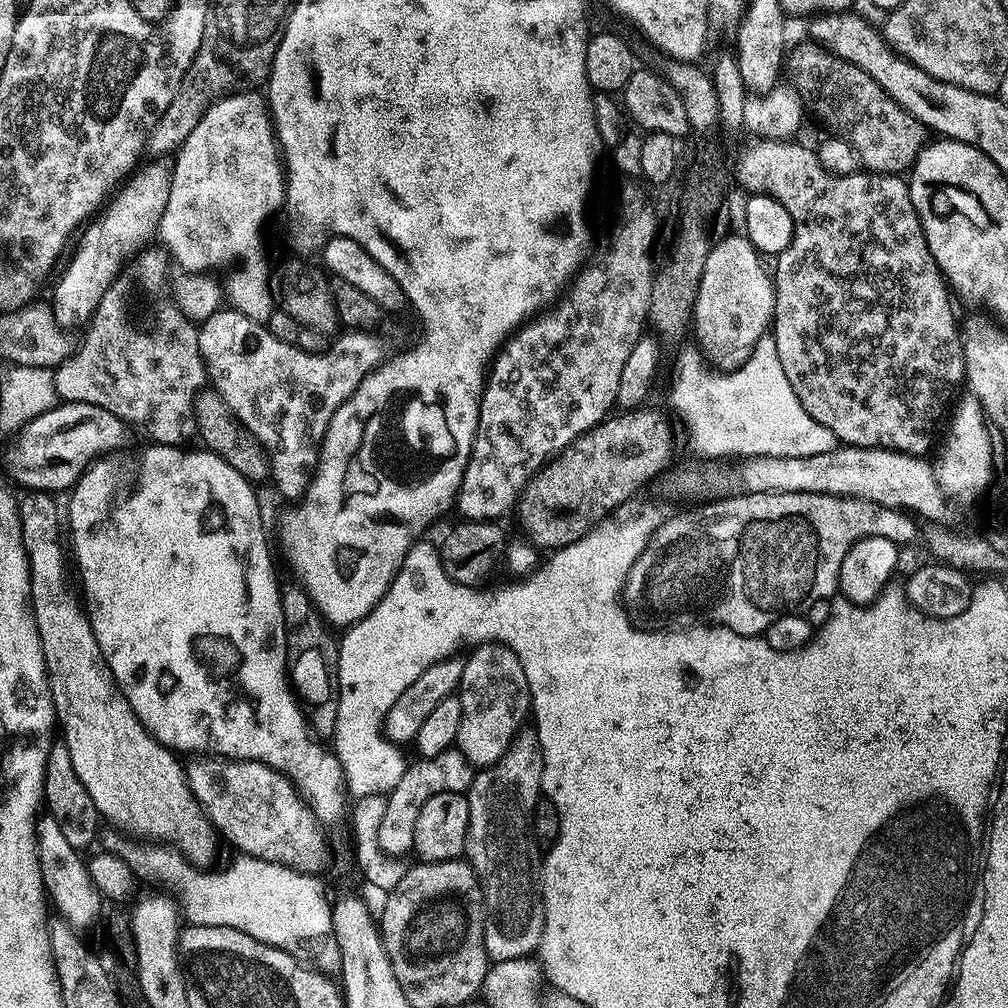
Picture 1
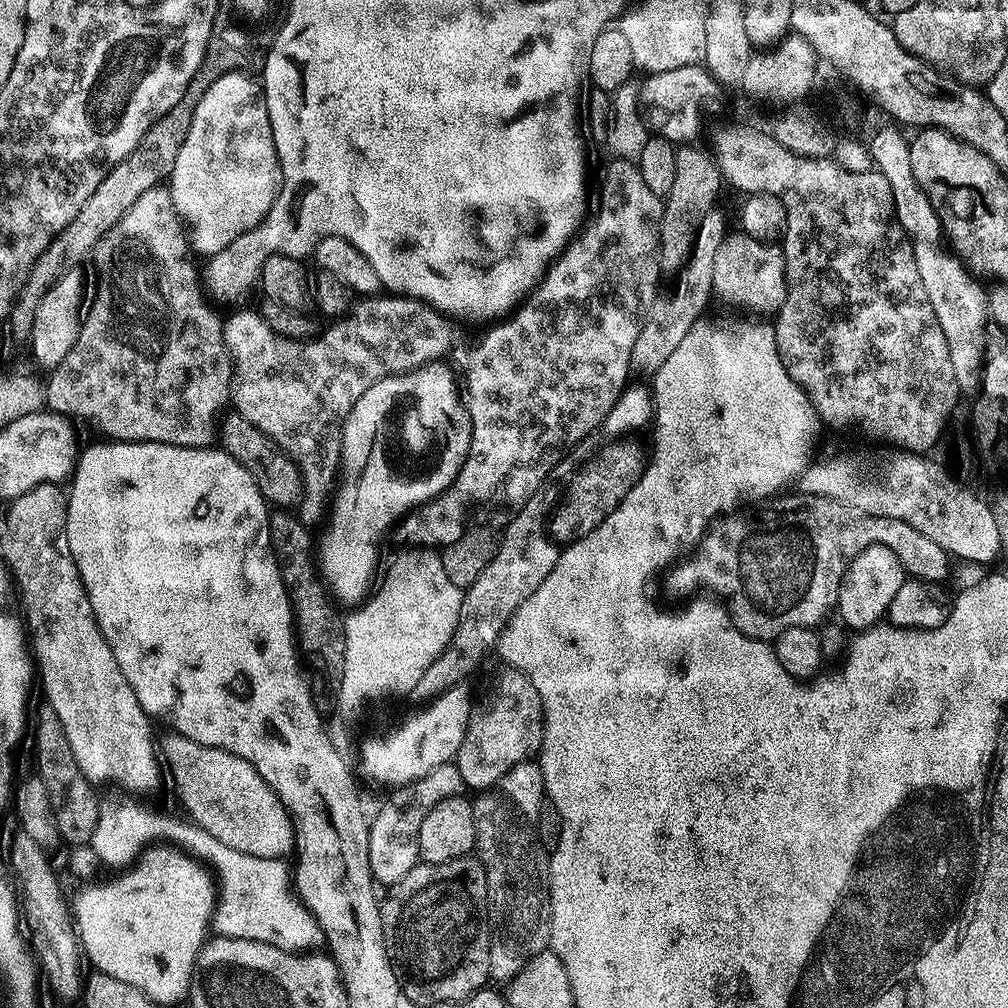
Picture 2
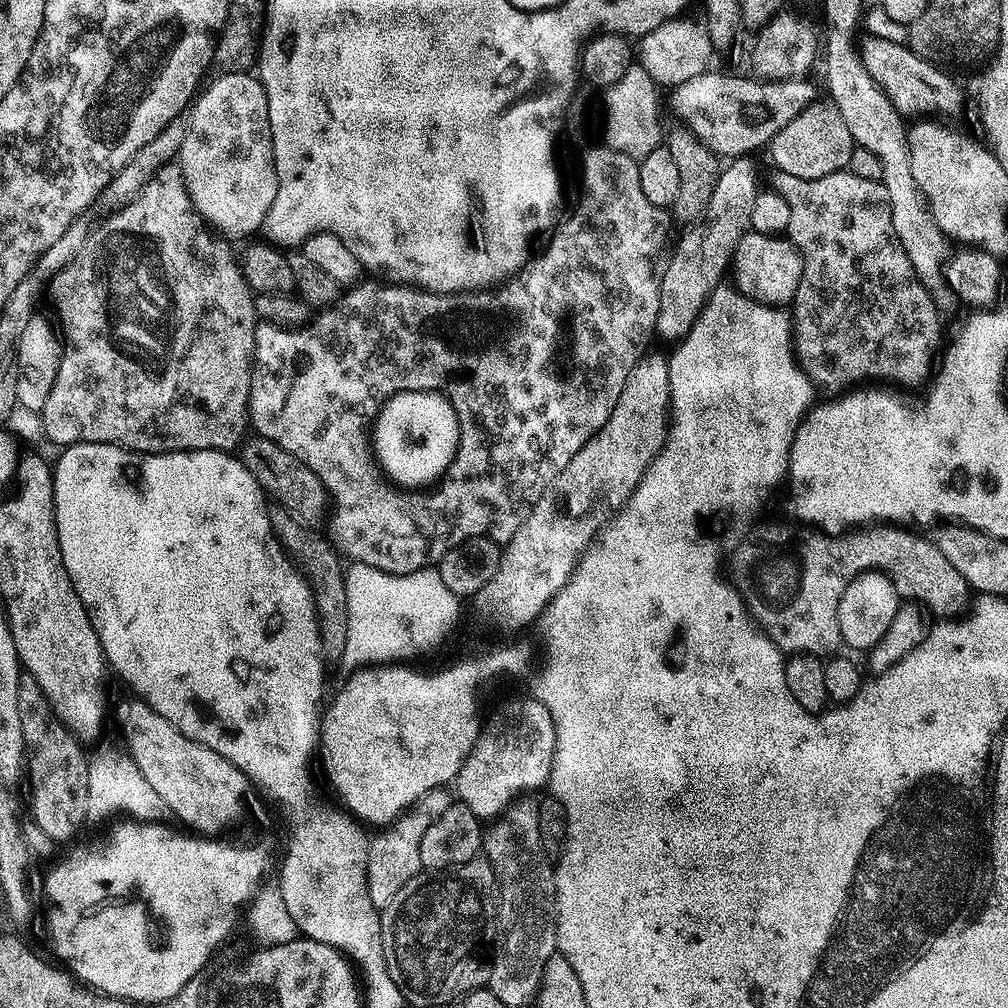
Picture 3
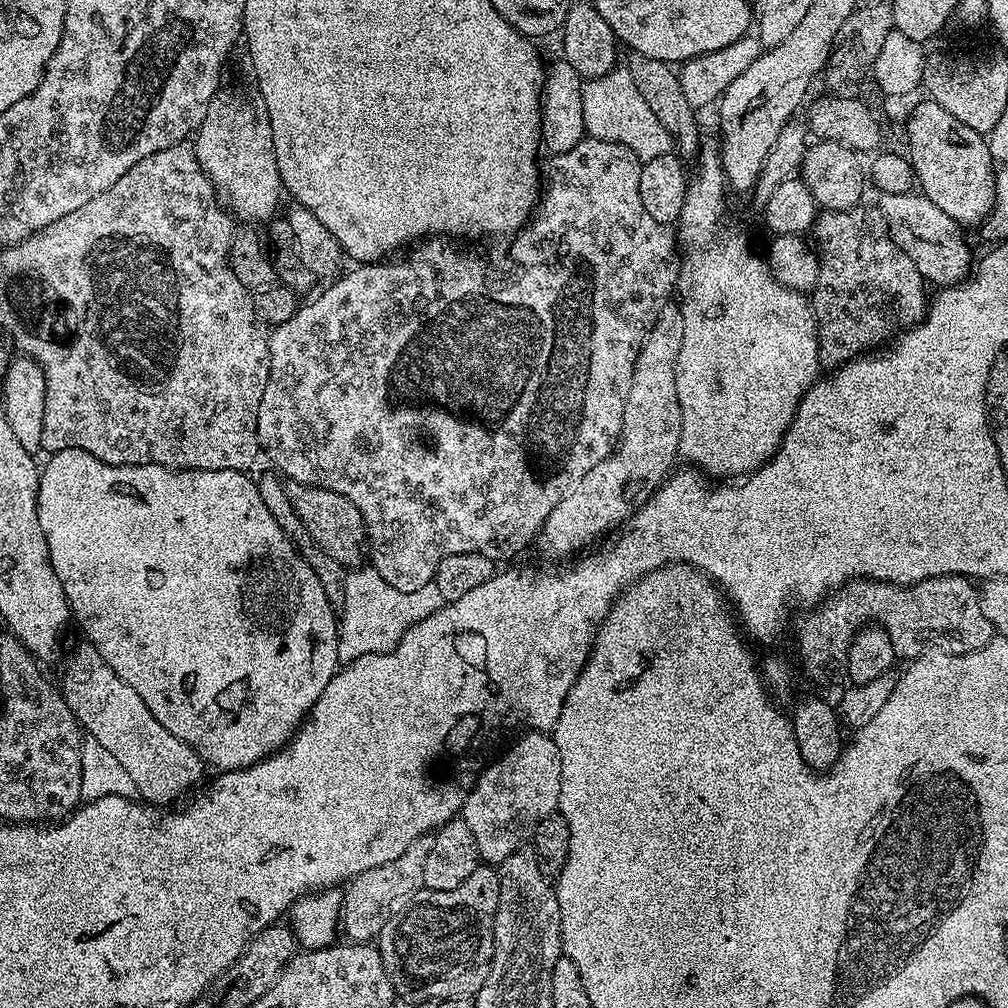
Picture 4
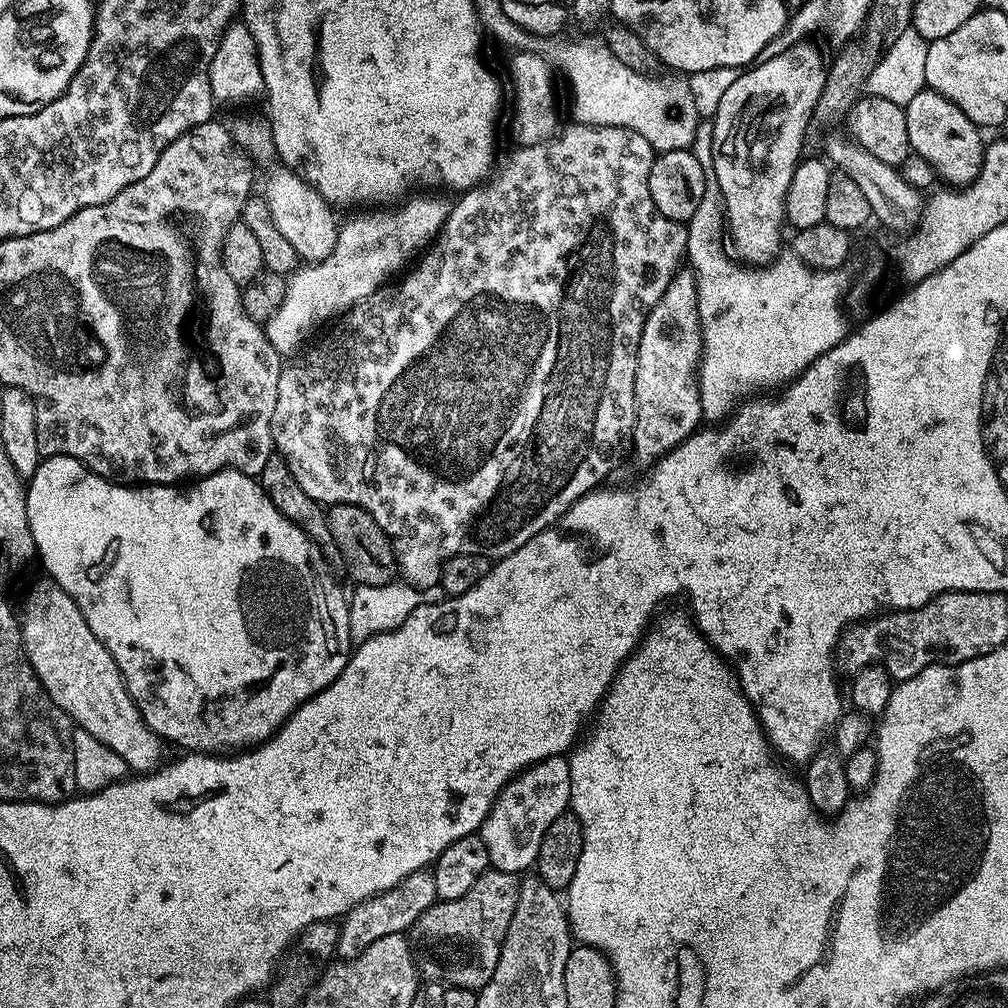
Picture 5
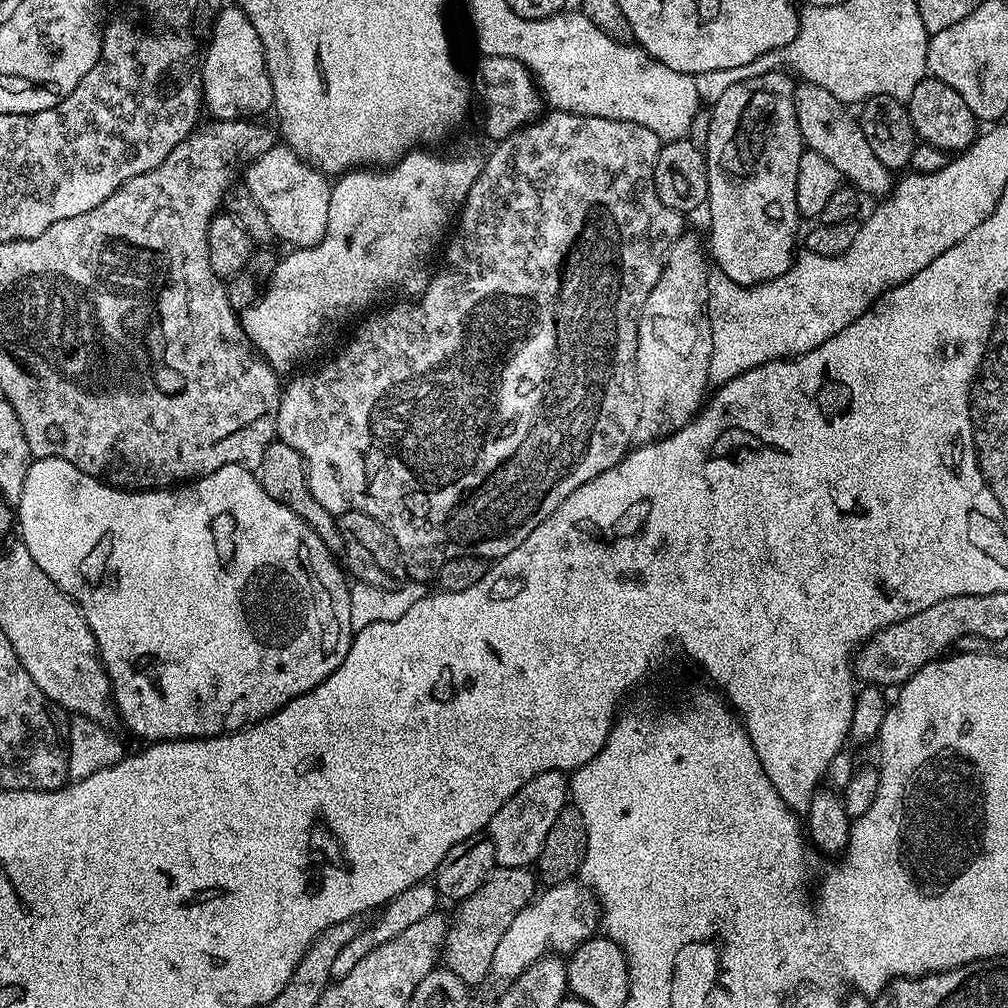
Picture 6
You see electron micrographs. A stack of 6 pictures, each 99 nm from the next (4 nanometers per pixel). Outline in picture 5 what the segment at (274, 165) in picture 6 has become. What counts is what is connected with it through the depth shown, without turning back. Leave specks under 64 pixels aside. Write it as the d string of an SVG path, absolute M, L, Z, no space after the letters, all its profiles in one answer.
M279 170L268 180L266 199L270 206L270 216L278 230L290 241L290 246L300 255L301 261L308 264L322 262L340 243L341 225L336 224L337 213L333 205L324 201L322 194L308 185L297 172Z

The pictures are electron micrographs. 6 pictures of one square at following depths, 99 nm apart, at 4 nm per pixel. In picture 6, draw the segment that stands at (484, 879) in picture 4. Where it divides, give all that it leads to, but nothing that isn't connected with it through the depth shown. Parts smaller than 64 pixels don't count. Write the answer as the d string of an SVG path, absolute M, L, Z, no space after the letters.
M499 866L470 894L459 901L456 917L451 917L448 936L442 949L442 964L462 982L475 986L479 980L489 979L494 962L494 950L498 950L498 942L502 942L502 934L510 930L510 922L518 918L518 914L526 905L532 903L537 895L538 876L531 867L501 868Z

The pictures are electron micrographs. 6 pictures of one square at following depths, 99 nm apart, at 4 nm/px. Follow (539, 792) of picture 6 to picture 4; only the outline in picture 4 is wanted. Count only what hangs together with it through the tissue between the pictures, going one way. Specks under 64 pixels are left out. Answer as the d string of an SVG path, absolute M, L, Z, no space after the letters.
M528 730L523 734L525 736L517 744L510 745L493 764L491 761L481 771L475 784L471 785L467 799L462 802L462 818L474 834L474 842L478 842L480 859L492 866L499 866L503 860L510 858L510 854L525 847L530 840L529 834L535 833L542 818L553 815L560 807L562 754L555 739L548 732Z

